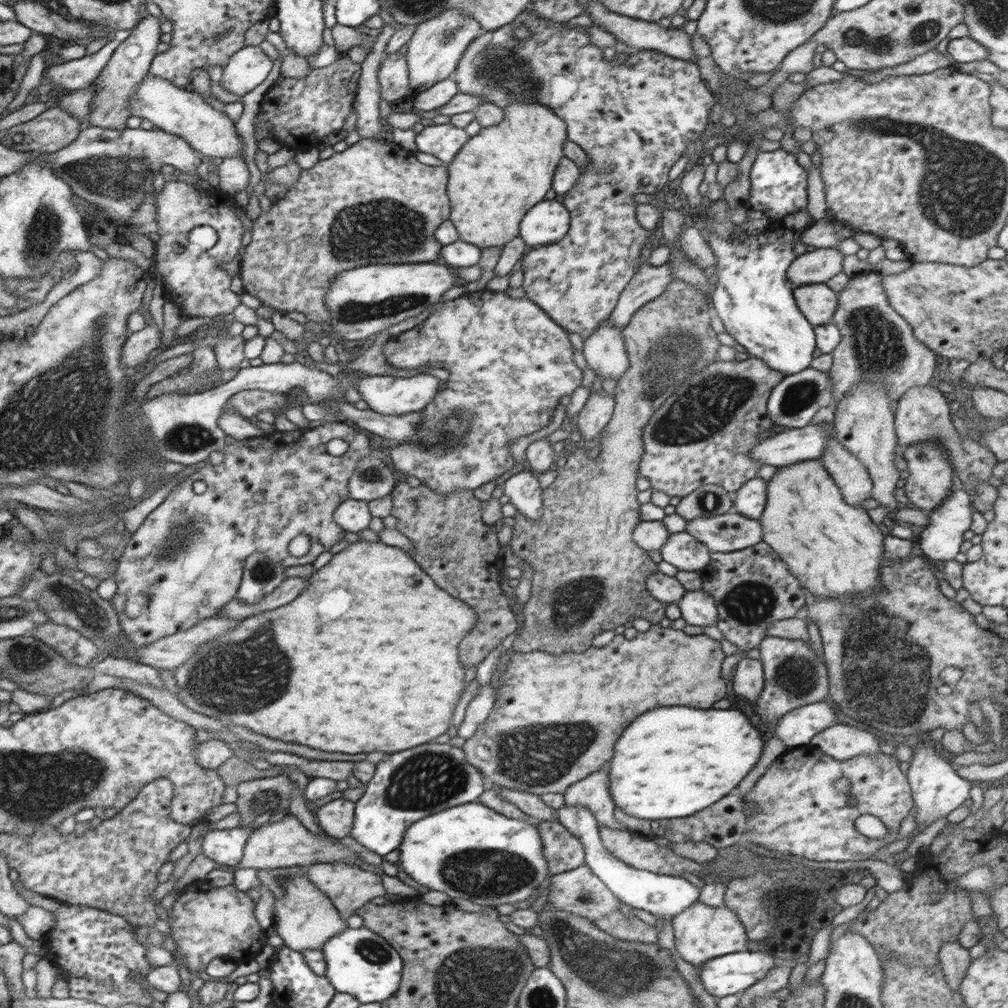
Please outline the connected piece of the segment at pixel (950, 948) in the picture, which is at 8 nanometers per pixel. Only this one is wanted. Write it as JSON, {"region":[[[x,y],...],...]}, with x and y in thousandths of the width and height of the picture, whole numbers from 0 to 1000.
{"region":[[[950,933],[940,934],[933,941],[932,954],[942,981],[952,984],[952,973],[956,971],[964,954],[962,943],[952,938]]]}

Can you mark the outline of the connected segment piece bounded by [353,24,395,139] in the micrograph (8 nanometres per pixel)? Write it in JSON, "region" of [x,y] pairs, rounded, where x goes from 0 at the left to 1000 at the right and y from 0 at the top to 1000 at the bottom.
{"region":[[[381,24],[379,32],[373,37],[373,44],[371,44],[369,52],[358,63],[350,106],[355,112],[352,129],[359,138],[372,138],[372,134],[380,129],[380,120],[376,116],[378,84],[376,83],[375,67],[382,56],[383,45],[391,33],[390,26]]]}

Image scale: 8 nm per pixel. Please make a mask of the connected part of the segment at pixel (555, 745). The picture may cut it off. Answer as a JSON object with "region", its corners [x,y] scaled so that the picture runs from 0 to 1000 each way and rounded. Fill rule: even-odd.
{"region":[[[648,619],[642,627],[634,627],[632,632],[627,635],[622,635],[619,630],[610,630],[605,640],[597,643],[585,642],[584,645],[577,647],[565,646],[558,650],[548,650],[542,646],[511,647],[505,661],[498,667],[496,685],[491,688],[491,697],[487,708],[470,729],[461,733],[461,738],[457,742],[460,744],[464,758],[468,758],[477,767],[484,770],[493,782],[512,783],[534,790],[543,786],[560,788],[563,780],[595,764],[599,760],[599,756],[603,756],[607,752],[611,732],[617,728],[621,718],[625,718],[631,712],[631,708],[635,710],[635,708],[643,706],[643,702],[647,704],[651,700],[685,700],[691,703],[704,703],[708,696],[716,694],[722,687],[721,677],[716,674],[716,668],[714,668],[720,653],[720,649],[715,645],[714,636],[701,630],[683,630],[678,625],[668,625],[666,622],[657,623],[653,619]]]}

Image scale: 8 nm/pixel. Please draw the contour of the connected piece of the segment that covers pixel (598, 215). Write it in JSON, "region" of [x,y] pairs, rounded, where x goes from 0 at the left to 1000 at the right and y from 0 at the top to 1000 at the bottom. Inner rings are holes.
{"region":[[[524,6],[520,12],[516,13],[516,16],[512,17],[512,20],[508,21],[506,24],[500,25],[495,29],[488,31],[478,32],[474,37],[472,37],[464,49],[460,51],[460,55],[456,61],[454,61],[454,65],[452,68],[452,81],[454,83],[455,91],[458,93],[470,93],[470,96],[475,96],[477,103],[488,102],[495,107],[502,107],[508,104],[508,101],[514,101],[518,103],[534,102],[538,106],[543,106],[548,109],[551,115],[554,115],[563,124],[563,140],[569,141],[582,156],[582,169],[577,170],[573,180],[570,185],[562,192],[559,193],[557,199],[559,203],[565,209],[565,224],[563,230],[555,239],[546,244],[538,244],[537,246],[531,246],[528,250],[524,250],[522,254],[518,256],[518,263],[516,264],[519,272],[519,286],[522,289],[522,294],[536,304],[544,313],[548,315],[552,321],[556,322],[559,326],[564,329],[569,329],[569,331],[574,331],[578,336],[583,335],[585,331],[589,331],[591,325],[599,319],[599,317],[604,317],[606,310],[612,303],[615,292],[623,280],[627,278],[631,268],[637,264],[636,255],[640,243],[643,245],[643,252],[647,251],[649,248],[649,237],[646,237],[646,229],[639,227],[631,217],[630,206],[632,201],[627,198],[627,194],[632,192],[641,193],[651,193],[655,191],[657,188],[660,188],[664,184],[663,173],[665,168],[673,158],[682,151],[683,142],[688,140],[692,140],[696,137],[696,134],[700,133],[700,129],[703,125],[704,110],[708,107],[710,99],[706,94],[702,83],[694,75],[694,68],[690,63],[687,61],[680,61],[679,59],[669,58],[663,56],[662,54],[649,51],[649,49],[635,49],[629,50],[625,56],[621,58],[618,62],[612,62],[611,59],[601,60],[599,59],[598,50],[595,47],[587,44],[585,41],[585,33],[581,31],[579,26],[567,26],[563,21],[548,23],[544,19],[538,19],[538,17],[532,17],[528,13],[527,6]],[[520,26],[524,28],[524,32],[528,34],[526,39],[512,39],[510,32]],[[638,177],[644,177],[645,183],[643,185],[637,185],[635,183]]]}

